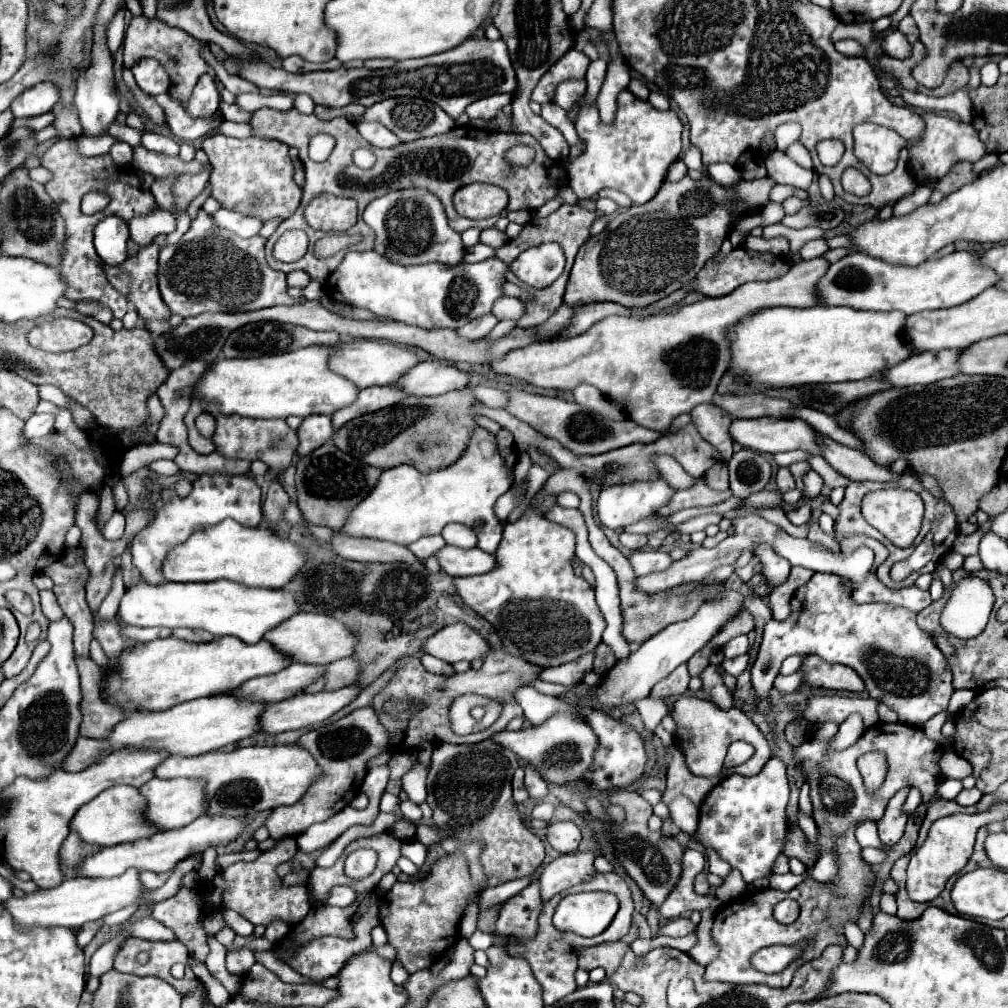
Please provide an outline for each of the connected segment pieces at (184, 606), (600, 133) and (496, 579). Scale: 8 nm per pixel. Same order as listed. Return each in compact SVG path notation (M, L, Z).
M137 580L127 586L117 616L131 626L165 626L165 628L203 628L213 636L235 636L247 644L257 644L265 632L273 630L293 614L301 612L301 604L287 590L251 588L239 582L217 580L205 584L165 582L151 586Z
M629 90L620 92L617 98L617 118L613 124L601 122L597 106L583 106L575 122L579 138L587 142L581 156L571 158L569 186L579 200L593 198L603 188L615 188L627 194L635 204L649 202L665 180L665 172L681 152L683 124L677 112L655 110L647 100L635 98Z
M529 506L517 522L505 524L501 544L495 552L499 566L481 576L455 578L455 586L463 602L493 624L503 642L503 648L509 654L519 658L523 656L527 662L533 662L543 668L561 666L595 650L605 630L605 618L595 602L595 590L581 576L575 576L569 564L573 554L575 554L573 532L561 524L547 520Z

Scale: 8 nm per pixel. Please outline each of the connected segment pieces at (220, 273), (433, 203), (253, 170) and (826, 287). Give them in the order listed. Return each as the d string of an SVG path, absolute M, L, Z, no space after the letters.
M199 210L185 236L177 244L165 246L159 254L157 280L171 314L189 318L203 312L251 312L305 302L291 298L287 294L285 274L269 268L265 260L265 242L267 240L261 236L247 240L239 238L219 228L205 210Z
M405 188L369 202L363 220L375 230L375 252L397 264L441 262L457 266L463 262L465 246L449 222L441 200L427 188Z
M225 134L207 136L203 150L213 166L211 186L213 198L227 210L257 216L263 222L271 218L289 218L301 204L301 188L293 182L293 162L289 158L289 146L269 138L229 138Z
M967 250L953 252L945 258L931 258L919 266L895 266L869 254L851 252L839 262L831 264L829 272L821 278L817 294L825 306L851 306L855 310L901 310L915 314L923 310L953 308L961 302L969 302L983 290L995 286L999 274L981 264L979 256Z

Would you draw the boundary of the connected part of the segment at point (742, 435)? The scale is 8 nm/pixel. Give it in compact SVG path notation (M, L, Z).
M765 416L765 418L753 418L753 420L733 420L731 424L731 438L739 442L745 448L751 448L755 452L767 452L767 454L777 454L777 452L787 452L787 450L807 450L811 454L821 456L821 446L817 442L815 428L801 418L775 418L775 416Z

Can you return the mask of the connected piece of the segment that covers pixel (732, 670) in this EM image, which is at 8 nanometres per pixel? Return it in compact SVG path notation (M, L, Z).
M737 656L737 658L731 658L731 660L723 660L721 666L723 666L729 674L739 676L739 674L745 670L745 666L747 666L747 656Z

